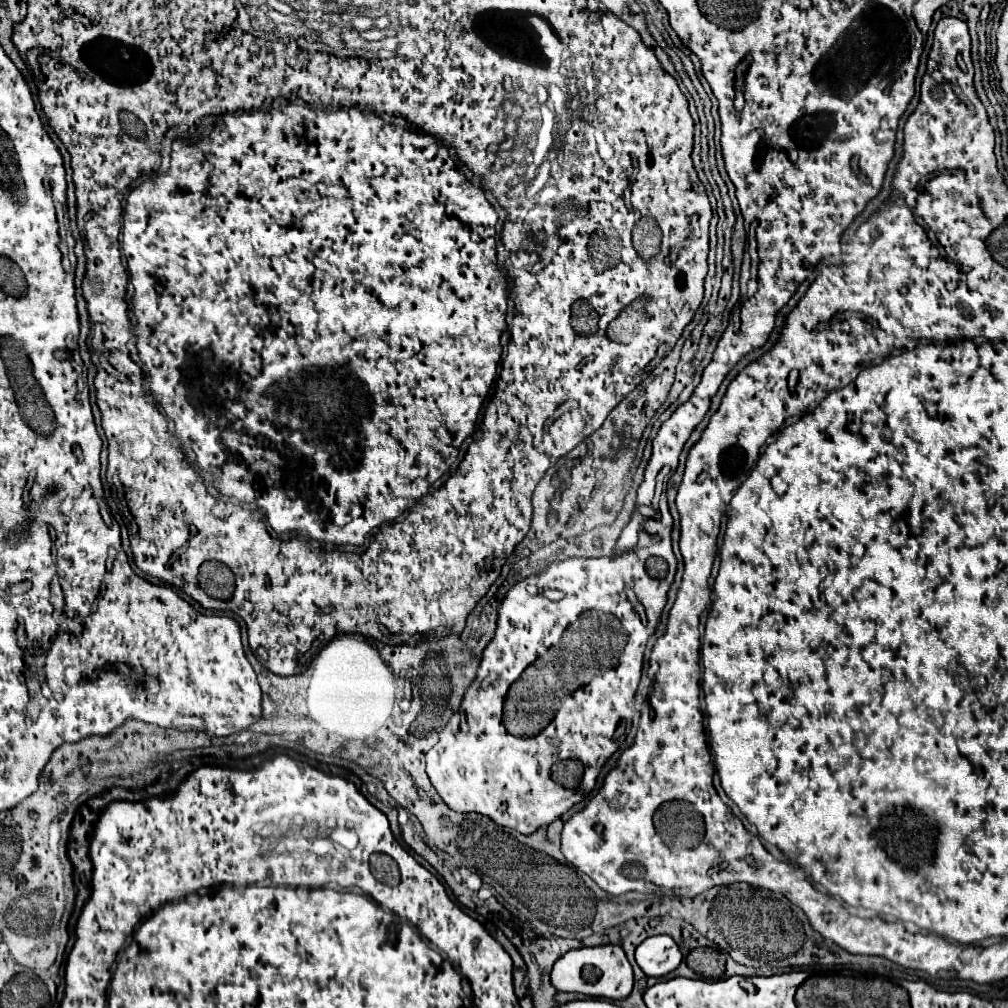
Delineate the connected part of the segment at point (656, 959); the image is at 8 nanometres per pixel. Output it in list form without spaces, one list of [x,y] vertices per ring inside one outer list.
[[[669,935],[647,937],[635,951],[635,961],[647,977],[663,977],[677,969],[683,955]]]

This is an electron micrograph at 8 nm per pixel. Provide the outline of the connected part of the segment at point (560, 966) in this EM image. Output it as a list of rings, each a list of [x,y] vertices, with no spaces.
[[[619,945],[583,947],[565,953],[551,971],[551,983],[557,991],[581,993],[587,997],[603,997],[611,1001],[627,999],[633,991],[633,969]]]

